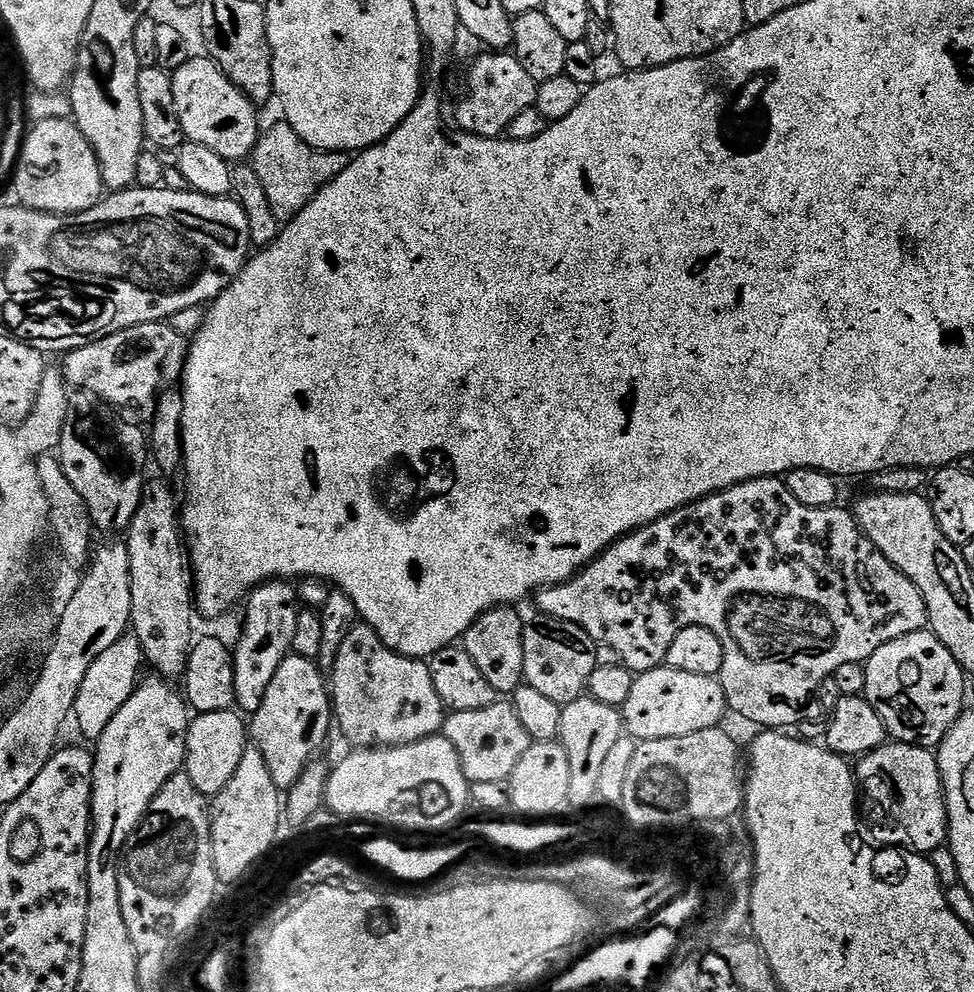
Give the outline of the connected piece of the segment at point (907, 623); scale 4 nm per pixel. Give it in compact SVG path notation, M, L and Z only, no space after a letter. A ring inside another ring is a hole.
M771 476L758 478L750 482L742 482L733 488L702 498L696 504L679 508L676 512L666 514L645 528L621 536L616 543L600 553L590 564L585 564L567 584L554 584L550 588L541 588L535 593L534 601L541 613L553 616L562 622L574 622L590 634L597 644L605 644L618 650L618 658L625 668L634 674L649 672L661 667L666 658L666 650L670 650L670 642L674 642L674 634L678 630L686 630L686 626L706 626L706 630L714 630L722 642L724 651L724 670L722 683L729 709L737 712L744 720L757 724L760 730L792 730L792 727L804 716L804 707L812 700L812 695L823 686L838 670L838 666L846 666L846 662L864 664L878 650L878 646L886 646L886 642L894 642L894 638L902 638L906 634L922 632L928 628L928 611L922 594L918 594L918 586L906 578L889 560L876 549L874 542L864 536L864 531L856 522L856 517L843 506L835 508L811 508L802 506L790 490L786 490L783 479Z

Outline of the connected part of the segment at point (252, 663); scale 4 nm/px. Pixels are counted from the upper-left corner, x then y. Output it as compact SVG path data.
M283 579L270 580L252 589L247 604L244 629L240 632L240 641L232 648L232 661L235 707L241 713L251 714L258 710L258 706L262 706L262 698L266 698L266 689L274 674L278 674L278 666L282 666L282 662L292 652L294 626L298 626L297 589Z

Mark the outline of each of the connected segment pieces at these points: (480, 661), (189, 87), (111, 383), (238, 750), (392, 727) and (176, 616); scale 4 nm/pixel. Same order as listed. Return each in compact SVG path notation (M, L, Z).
M512 606L492 608L483 612L480 617L466 630L462 638L463 650L470 656L478 671L483 675L497 694L511 694L524 683L524 651L522 638L524 637L523 615L516 613Z
M198 54L193 60L186 62L186 66L178 66L178 70L171 73L171 78L174 86L174 110L178 110L178 122L182 122L185 141L207 146L209 150L214 150L214 154L229 162L247 161L256 149L262 131L262 123L256 117L258 108L252 103L252 99L242 90L238 90L238 86L234 86L230 78L226 78L224 71L207 54Z
M168 322L158 324L139 324L133 328L122 330L118 334L104 336L100 340L89 342L86 346L74 349L63 357L64 368L62 375L73 389L83 390L106 404L112 405L113 409L129 408L132 412L155 413L158 403L156 395L160 387L168 388L171 384L179 385L184 375L184 363L188 361L189 341L173 325Z
M239 711L199 713L188 725L188 756L184 759L184 768L190 782L204 796L215 798L226 782L234 778L234 770L238 770L238 762L242 762L242 754L249 746L250 732Z
M363 622L346 634L346 642L332 663L330 695L338 732L340 728L356 750L413 744L437 735L444 726L446 709L434 688L429 665L390 650Z
M162 481L147 485L126 533L130 558L130 632L141 644L147 667L161 678L183 677L194 643L194 584L178 527L178 496Z

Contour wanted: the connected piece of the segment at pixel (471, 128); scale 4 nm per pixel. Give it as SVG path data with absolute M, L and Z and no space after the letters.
M488 50L472 64L468 72L468 89L456 104L455 127L475 136L503 137L510 122L522 114L522 110L533 107L536 102L537 82L526 74L522 62L508 50Z

